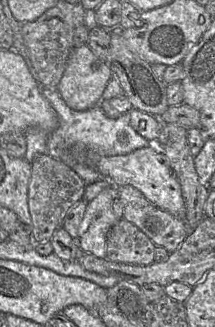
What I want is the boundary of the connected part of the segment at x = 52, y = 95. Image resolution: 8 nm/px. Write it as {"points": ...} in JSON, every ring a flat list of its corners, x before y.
{"points":[[44,88,43,95,55,109,59,118,58,127,47,137,46,155,61,160,84,180,86,188,82,200,91,202,104,189,112,185,95,168,93,157,127,155,137,149,150,146,150,142,131,126,129,112,121,114,117,119,110,119,100,104,86,111,76,111,66,104,58,90]]}

